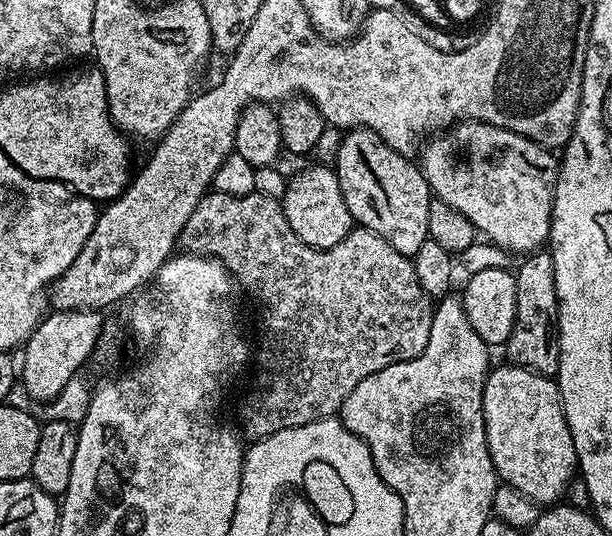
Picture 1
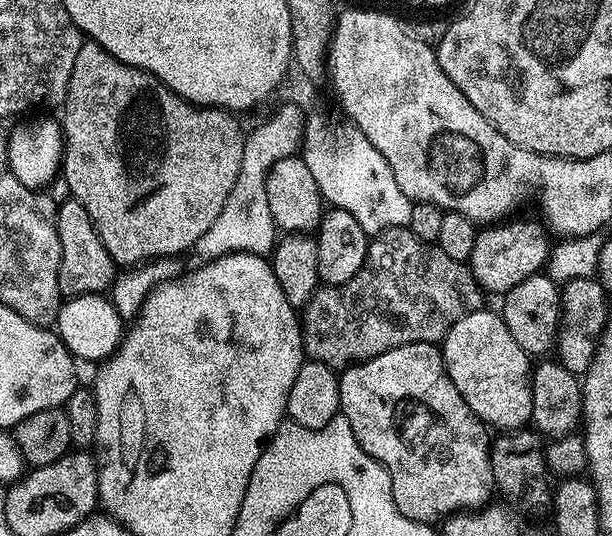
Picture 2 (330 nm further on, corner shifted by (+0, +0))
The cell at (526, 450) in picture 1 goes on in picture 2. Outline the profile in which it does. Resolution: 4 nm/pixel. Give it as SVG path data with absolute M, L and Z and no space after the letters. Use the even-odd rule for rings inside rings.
M488 311L471 312L466 314L466 318L450 326L450 330L444 335L442 341L444 365L450 382L454 382L454 386L458 386L458 394L466 398L466 406L470 406L470 410L474 410L476 417L483 420L485 425L493 429L496 427L496 430L522 428L532 418L531 375L534 364L529 353L524 352L522 346L518 346L518 342L514 342L514 334L510 334L503 315L496 313L495 316L494 313Z

